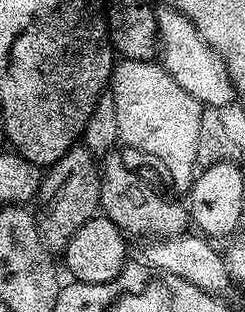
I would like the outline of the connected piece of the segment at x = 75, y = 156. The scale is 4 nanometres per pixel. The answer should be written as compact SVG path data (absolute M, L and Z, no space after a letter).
M83 144L73 146L53 166L47 167L40 184L40 193L34 199L34 213L36 227L48 251L63 252L74 232L78 232L86 220L97 217L100 210L101 173L97 155L91 154Z

